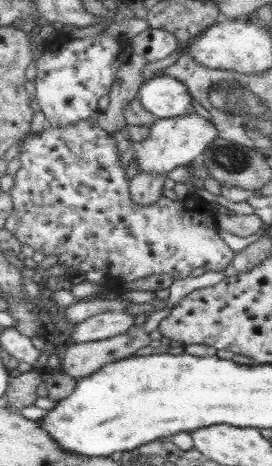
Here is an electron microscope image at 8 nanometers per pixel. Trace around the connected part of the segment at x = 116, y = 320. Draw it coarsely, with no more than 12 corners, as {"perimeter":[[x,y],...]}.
{"perimeter":[[124,311],[94,314],[76,324],[68,344],[125,334],[134,317]]}

